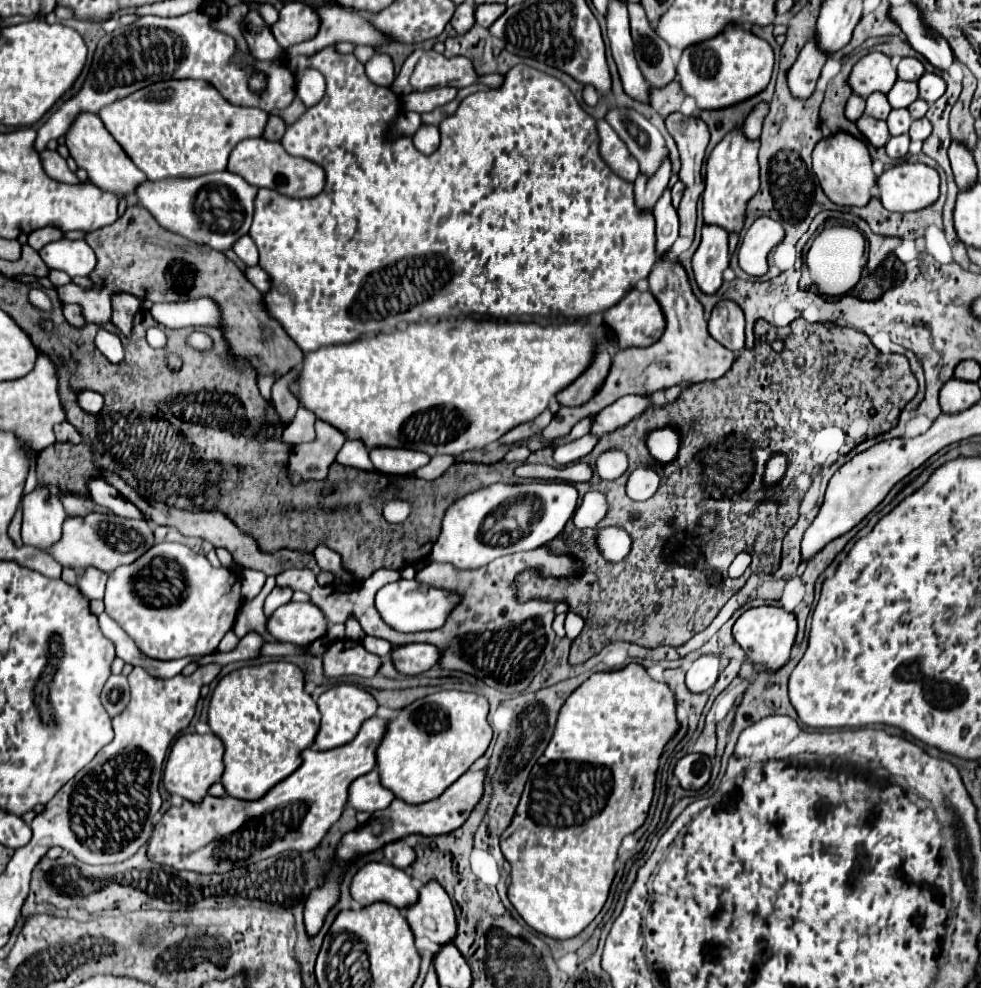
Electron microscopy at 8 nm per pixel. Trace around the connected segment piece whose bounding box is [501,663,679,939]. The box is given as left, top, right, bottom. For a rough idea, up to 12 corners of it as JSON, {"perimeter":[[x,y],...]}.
{"perimeter":[[631,663],[561,707],[501,835],[509,901],[579,935],[645,823],[675,695]]}

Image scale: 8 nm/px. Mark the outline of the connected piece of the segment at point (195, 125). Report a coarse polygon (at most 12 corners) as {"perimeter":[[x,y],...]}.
{"perimeter":[[207,81],[151,83],[101,109],[147,175],[225,171],[269,115]]}

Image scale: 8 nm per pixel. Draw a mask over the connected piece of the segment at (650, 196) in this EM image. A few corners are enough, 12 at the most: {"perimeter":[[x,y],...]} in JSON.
{"perimeter":[[669,159],[647,179],[635,181],[635,201],[643,211],[653,213],[657,197],[671,179]]}

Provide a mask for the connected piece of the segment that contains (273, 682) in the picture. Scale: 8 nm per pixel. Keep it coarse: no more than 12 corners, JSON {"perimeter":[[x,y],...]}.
{"perimeter":[[285,661],[225,675],[209,725],[227,795],[301,765],[321,713]]}

